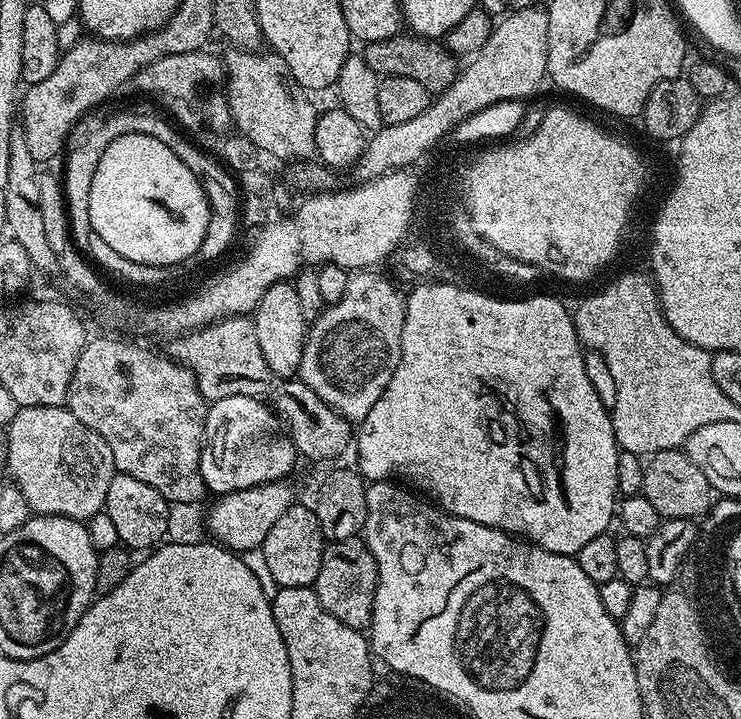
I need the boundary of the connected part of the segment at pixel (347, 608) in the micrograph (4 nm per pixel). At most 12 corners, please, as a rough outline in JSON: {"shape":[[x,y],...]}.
{"shape":[[363,539],[334,540],[318,602],[351,628],[372,622],[378,566]]}

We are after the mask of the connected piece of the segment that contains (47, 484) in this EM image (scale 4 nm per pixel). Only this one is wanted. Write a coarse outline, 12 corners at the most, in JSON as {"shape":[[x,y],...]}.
{"shape":[[67,407],[6,426],[11,483],[41,516],[87,522],[117,470]]}

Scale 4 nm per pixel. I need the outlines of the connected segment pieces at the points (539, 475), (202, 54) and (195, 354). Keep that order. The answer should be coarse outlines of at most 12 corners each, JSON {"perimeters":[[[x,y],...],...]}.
{"perimeters":[[[420,282],[360,475],[575,557],[618,512],[573,313]],[[150,62],[130,84],[185,133],[229,131],[224,62]],[[255,319],[179,337],[205,401],[260,398],[273,383]]]}

